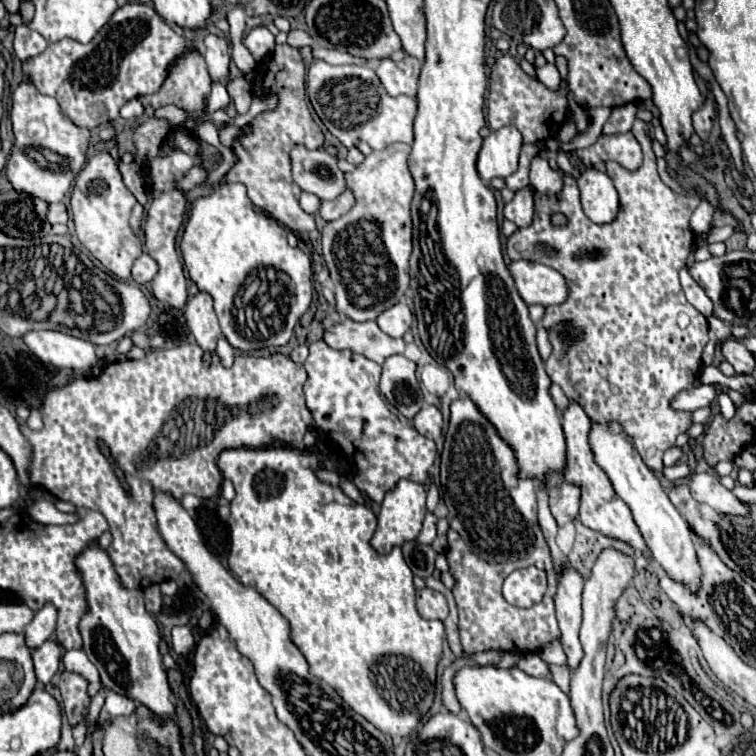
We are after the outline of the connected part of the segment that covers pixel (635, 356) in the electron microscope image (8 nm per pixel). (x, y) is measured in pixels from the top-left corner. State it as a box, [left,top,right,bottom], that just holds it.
[506,120,708,470]

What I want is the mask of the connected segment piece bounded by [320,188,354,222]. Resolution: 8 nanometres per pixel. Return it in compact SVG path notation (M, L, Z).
M346 188L346 192L342 192L342 196L338 196L334 200L328 200L328 202L322 202L320 216L326 222L330 222L330 220L336 220L336 218L344 216L352 206L354 206L354 194L350 192L350 188Z

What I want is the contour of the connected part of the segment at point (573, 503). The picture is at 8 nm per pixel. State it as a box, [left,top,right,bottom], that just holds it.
[550,482,580,526]

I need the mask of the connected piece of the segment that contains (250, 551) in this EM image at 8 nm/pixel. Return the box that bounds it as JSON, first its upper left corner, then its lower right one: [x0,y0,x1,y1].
[218,448,444,736]

